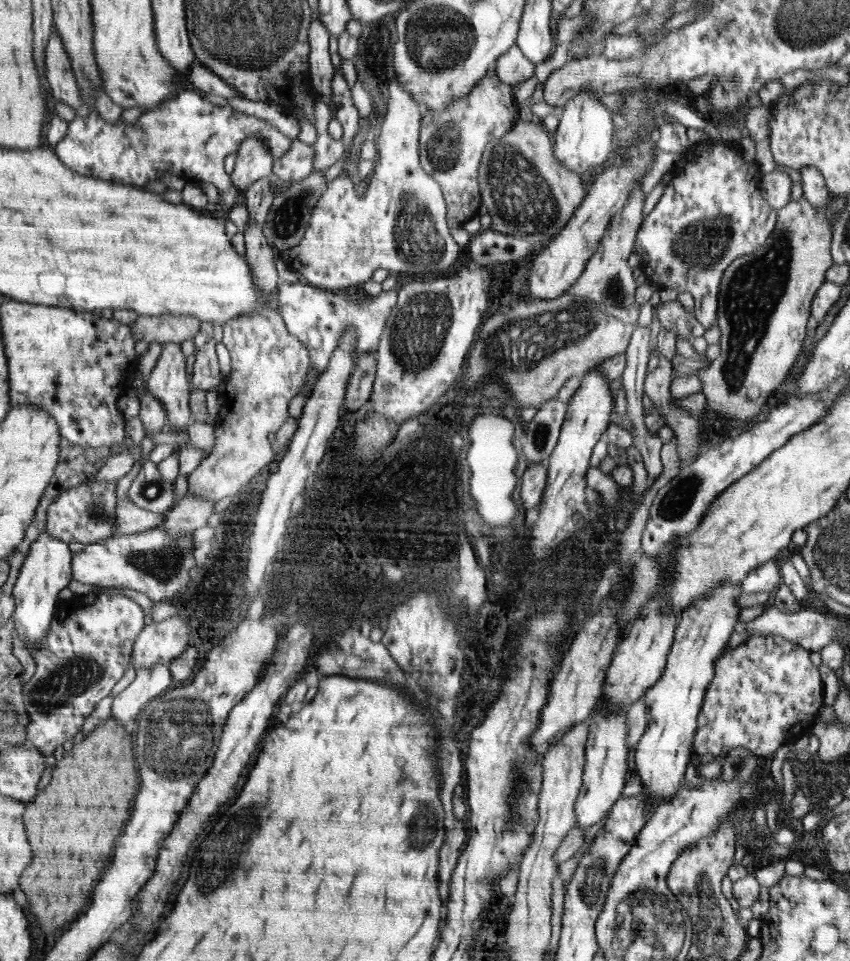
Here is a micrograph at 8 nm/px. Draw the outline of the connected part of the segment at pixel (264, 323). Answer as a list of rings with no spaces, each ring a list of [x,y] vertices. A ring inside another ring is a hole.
[[[272,308],[259,312],[243,314],[242,316],[233,318],[231,321],[225,322],[223,325],[223,332],[222,342],[229,350],[232,362],[229,382],[224,384],[224,388],[217,388],[218,398],[221,400],[221,407],[219,409],[216,425],[213,429],[215,436],[213,451],[187,478],[191,486],[188,487],[187,493],[192,493],[197,497],[203,498],[203,501],[212,500],[214,502],[217,502],[222,498],[226,498],[226,496],[233,497],[239,492],[240,489],[246,488],[246,486],[248,486],[248,482],[250,482],[250,480],[252,480],[252,478],[254,478],[254,476],[256,476],[256,474],[258,474],[258,472],[260,472],[260,470],[262,470],[266,464],[270,464],[270,462],[272,462],[272,458],[274,458],[274,450],[270,448],[270,446],[273,444],[270,442],[270,438],[268,438],[268,436],[270,436],[272,432],[276,432],[276,430],[278,430],[278,428],[280,428],[287,421],[288,404],[290,404],[290,400],[292,400],[292,398],[298,394],[298,388],[301,388],[300,384],[302,384],[302,382],[304,382],[304,378],[306,378],[306,370],[308,370],[308,364],[310,364],[311,358],[310,351],[307,349],[307,346],[296,335],[293,335],[291,331],[287,329],[287,325],[283,321],[283,317]]]

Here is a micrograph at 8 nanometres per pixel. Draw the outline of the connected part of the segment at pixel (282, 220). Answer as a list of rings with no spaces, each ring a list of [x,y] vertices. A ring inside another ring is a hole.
[[[314,169],[315,171],[311,171],[305,179],[285,185],[282,192],[274,196],[266,224],[262,228],[270,246],[276,246],[273,250],[277,254],[296,246],[302,240],[305,230],[308,228],[308,223],[310,223],[312,211],[314,211],[316,204],[327,189],[327,183],[324,181],[326,171]]]

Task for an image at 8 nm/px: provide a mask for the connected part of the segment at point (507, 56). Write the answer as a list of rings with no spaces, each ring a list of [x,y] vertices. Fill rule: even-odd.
[[[516,44],[500,56],[493,66],[499,79],[509,86],[516,86],[530,80],[535,71],[535,65],[524,56]]]

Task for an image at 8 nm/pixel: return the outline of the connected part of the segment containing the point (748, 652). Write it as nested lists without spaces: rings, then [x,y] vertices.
[[[752,636],[721,655],[716,662],[716,676],[708,686],[707,698],[704,698],[704,706],[699,714],[699,729],[695,738],[696,760],[704,765],[718,757],[724,761],[736,747],[746,747],[761,759],[770,756],[784,744],[794,743],[802,733],[811,734],[810,730],[824,705],[824,688],[810,653],[804,647],[796,646],[791,639]]]

